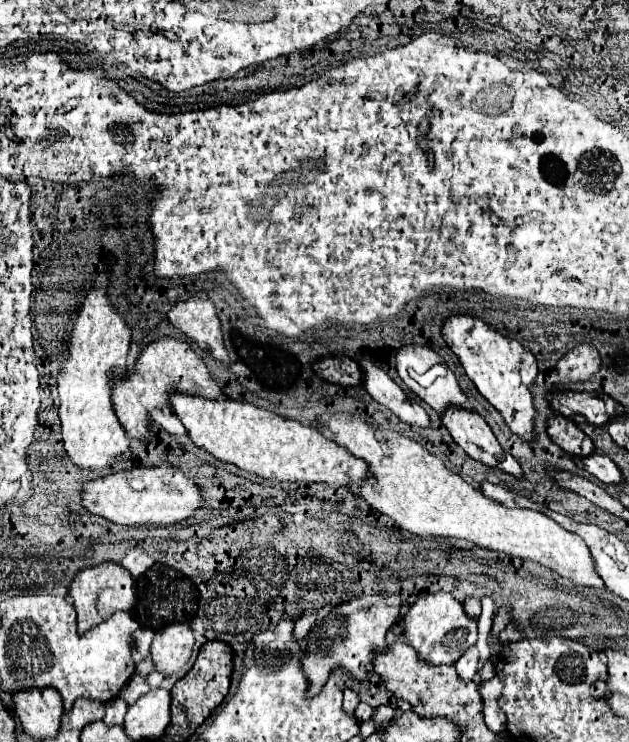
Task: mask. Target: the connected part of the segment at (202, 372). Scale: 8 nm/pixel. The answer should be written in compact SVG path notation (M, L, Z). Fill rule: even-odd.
M163 337L147 345L147 349L141 353L141 357L135 363L133 375L125 377L123 381L117 381L117 387L113 391L113 405L129 439L139 439L141 443L151 441L153 429L151 429L149 413L155 409L171 407L169 403L171 391L181 391L183 395L197 395L207 399L225 397L223 391L211 379L203 359L185 341Z

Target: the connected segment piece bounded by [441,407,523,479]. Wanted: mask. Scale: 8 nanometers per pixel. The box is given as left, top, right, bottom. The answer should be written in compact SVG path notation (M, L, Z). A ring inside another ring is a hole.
M451 407L441 419L449 429L451 437L455 439L455 443L471 459L481 461L487 467L497 467L517 479L523 477L519 461L501 449L491 427L485 423L485 419L479 413Z

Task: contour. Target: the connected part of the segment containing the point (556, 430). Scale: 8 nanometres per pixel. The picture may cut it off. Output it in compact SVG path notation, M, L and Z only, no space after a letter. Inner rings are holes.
M563 415L549 419L547 433L553 439L553 443L557 443L565 453L577 455L577 457L581 453L581 443L587 437L571 419L567 419Z

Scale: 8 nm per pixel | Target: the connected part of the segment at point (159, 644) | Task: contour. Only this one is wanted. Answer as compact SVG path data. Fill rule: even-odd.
M169 625L161 629L151 643L155 671L163 673L165 677L177 673L191 657L193 643L195 639L189 625Z

